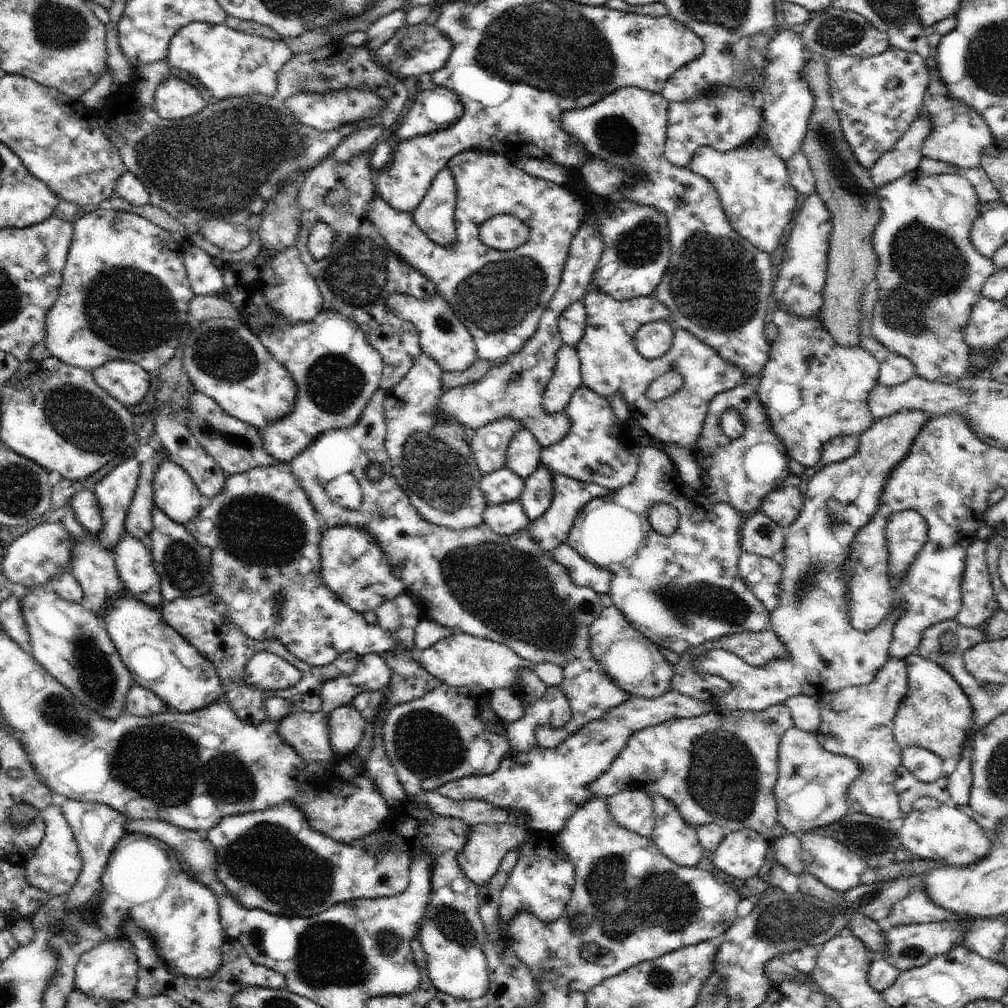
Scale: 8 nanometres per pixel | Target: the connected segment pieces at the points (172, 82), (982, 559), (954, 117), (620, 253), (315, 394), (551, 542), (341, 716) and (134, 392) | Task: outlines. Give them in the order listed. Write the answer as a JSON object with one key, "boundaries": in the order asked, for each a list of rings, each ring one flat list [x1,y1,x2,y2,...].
{"boundaries":[[[172,75,158,84,152,102,156,114,164,120,190,117,204,110,206,105,206,101,194,86]],[[979,536,966,552,964,578,960,584,962,604,955,618,960,626,978,627,999,608,990,580,987,550,987,538]],[[935,55,930,56,924,62,928,67,928,74,930,74,928,92,932,96,932,100,930,104,923,105,920,108,920,115,930,118,932,132,922,144,923,156,948,162,950,166,962,168,963,172,970,168,980,167,980,160,982,160,984,150,988,149,988,146,996,141,988,122,972,106,966,106,964,102,958,102,948,94,946,84,940,80]],[[598,197,593,204,589,210,595,211,602,224,600,238,604,244,593,274,593,287,619,301,652,297,670,264,668,218,658,208,617,197]],[[320,311,320,314,310,322,290,324,284,316,278,316,272,318,270,324,260,324,258,318,250,318,245,324,266,346,266,350,290,372,298,390,294,400,294,410,288,416,274,420,266,428,260,429,264,450,270,456,281,462,290,463,327,430,350,430,352,426,358,424,370,398,380,388,383,360,382,355,366,340,363,330,355,322,339,312]],[[552,471,552,478,554,478,554,500,552,500,550,508,548,508,540,518,531,521,527,528,528,534,532,536,532,540,534,540,545,553,553,551,557,546,566,542,566,538,568,538,568,534,570,534,570,529,574,526,576,516,580,514,580,510,582,510,588,502,612,492,605,486,596,483,582,482,554,471]],[[352,704,334,710,328,722,330,746,333,747,333,751,335,753,352,752,362,740,366,724,368,719,364,713,358,711]],[[113,360,92,371,94,382,118,402,138,404,148,388,150,375,144,368,127,360]]]}

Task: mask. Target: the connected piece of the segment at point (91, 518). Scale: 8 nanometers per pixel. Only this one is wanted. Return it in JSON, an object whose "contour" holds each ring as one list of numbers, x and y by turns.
{"contour":[[84,489,75,494,69,501,76,520,90,534,98,534,102,530,101,506,93,489]]}

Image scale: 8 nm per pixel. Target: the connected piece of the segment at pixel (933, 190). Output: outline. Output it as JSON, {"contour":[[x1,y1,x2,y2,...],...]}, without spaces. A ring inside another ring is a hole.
{"contour":[[914,170,908,174,897,178,884,186,881,186,878,190,878,200,882,209,882,218,876,225,873,232,872,244,874,252,878,257,878,268,875,272,875,280,873,287,878,291,878,302,874,306,872,312,872,336,884,344,888,350,912,360,916,371,916,376,925,378,927,381,936,381,945,385,957,383,958,380,966,377,968,367,970,364,970,351,968,344,964,342,964,328,968,326,968,320,971,316,972,309,976,306,976,302,982,297,982,286,984,282,994,274,995,268,993,267,992,259,982,256,974,248,972,241,970,240,970,228,972,228,972,222,974,222,976,216,980,214,981,205,978,200,978,195,972,183,962,174,934,174,925,176,919,170]]}

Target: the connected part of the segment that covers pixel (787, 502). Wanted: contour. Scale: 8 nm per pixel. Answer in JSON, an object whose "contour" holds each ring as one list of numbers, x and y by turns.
{"contour":[[785,483,769,492,762,501,760,510,781,527,789,527,800,514,803,494,798,486]]}

